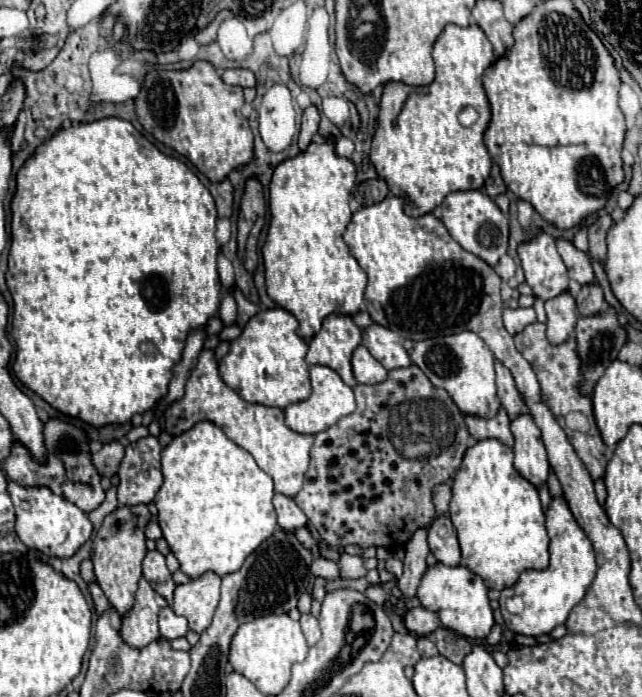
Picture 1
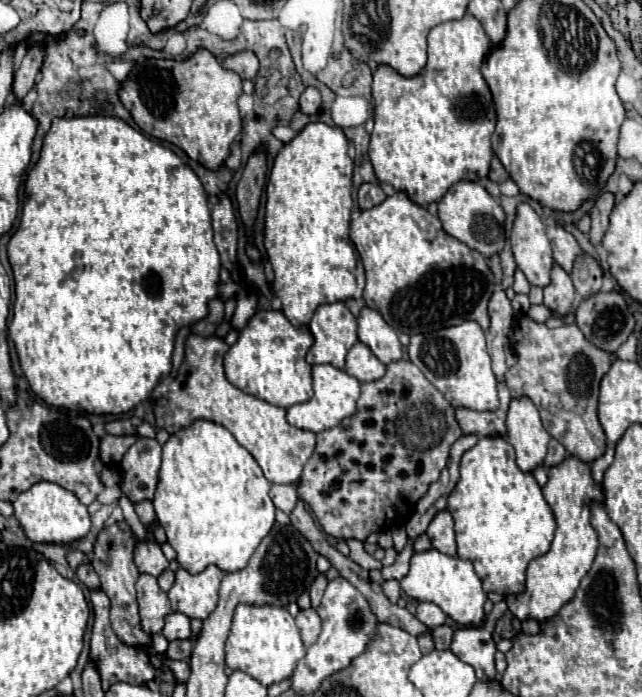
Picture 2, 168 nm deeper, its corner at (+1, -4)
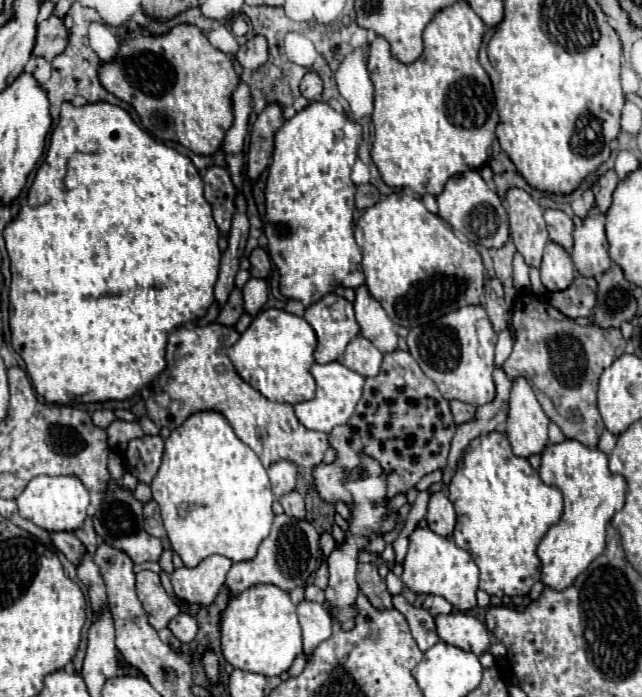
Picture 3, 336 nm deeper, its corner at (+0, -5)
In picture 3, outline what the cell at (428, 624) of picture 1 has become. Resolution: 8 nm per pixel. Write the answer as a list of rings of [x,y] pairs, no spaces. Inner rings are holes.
[[[427,596],[423,602],[423,608],[431,614],[431,616],[439,616],[439,614],[451,614],[453,606],[441,598],[441,596]]]

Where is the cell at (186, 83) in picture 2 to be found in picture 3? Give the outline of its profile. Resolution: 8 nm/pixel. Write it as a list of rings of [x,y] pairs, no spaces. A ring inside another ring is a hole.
[[[179,24],[169,34],[157,38],[145,36],[141,30],[137,30],[137,36],[125,36],[117,58],[111,64],[101,64],[99,78],[107,92],[115,94],[117,98],[125,100],[135,108],[141,118],[141,124],[147,128],[149,134],[159,140],[177,140],[195,154],[213,156],[221,148],[227,130],[233,126],[231,106],[233,92],[239,84],[239,76],[231,58],[213,48],[207,36],[197,26]]]

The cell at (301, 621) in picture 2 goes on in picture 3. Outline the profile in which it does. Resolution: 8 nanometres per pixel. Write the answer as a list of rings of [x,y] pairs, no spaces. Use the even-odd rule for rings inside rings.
[[[303,600],[297,606],[297,618],[303,630],[303,652],[311,654],[323,640],[331,636],[331,616],[323,604]]]

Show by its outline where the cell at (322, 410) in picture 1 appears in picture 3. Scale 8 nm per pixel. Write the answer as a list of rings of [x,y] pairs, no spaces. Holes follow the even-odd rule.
[[[341,362],[313,364],[311,374],[313,374],[313,378],[317,382],[317,394],[309,402],[295,404],[295,416],[309,430],[317,430],[317,432],[329,434],[335,426],[345,424],[351,418],[351,414],[355,412],[355,406],[357,406],[357,402],[359,402],[359,398],[363,394],[365,378],[359,376],[357,372],[345,368]]]

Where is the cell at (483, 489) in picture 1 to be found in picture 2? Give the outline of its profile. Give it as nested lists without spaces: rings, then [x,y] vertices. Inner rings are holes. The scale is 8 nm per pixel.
[[[482,437],[462,455],[460,479],[448,497],[448,511],[456,523],[458,557],[470,559],[474,563],[474,569],[482,579],[482,589],[486,593],[494,591],[504,597],[524,591],[526,567],[534,557],[540,557],[550,549],[556,531],[556,519],[534,475],[520,471],[514,459],[514,447],[504,437]]]

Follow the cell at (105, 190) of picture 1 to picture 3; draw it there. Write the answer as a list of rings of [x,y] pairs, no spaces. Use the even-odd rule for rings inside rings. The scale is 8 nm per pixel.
[[[65,102],[61,106],[59,124],[51,134],[47,156],[29,188],[27,204],[19,210],[19,216],[5,228],[5,244],[11,260],[11,344],[23,358],[35,392],[51,404],[91,404],[131,398],[167,368],[165,348],[169,332],[181,326],[185,320],[203,316],[215,302],[213,286],[217,282],[221,252],[217,246],[217,226],[211,216],[211,206],[203,196],[203,180],[195,164],[175,148],[151,138],[131,120],[131,116],[123,108],[107,102],[85,104],[79,108]]]

